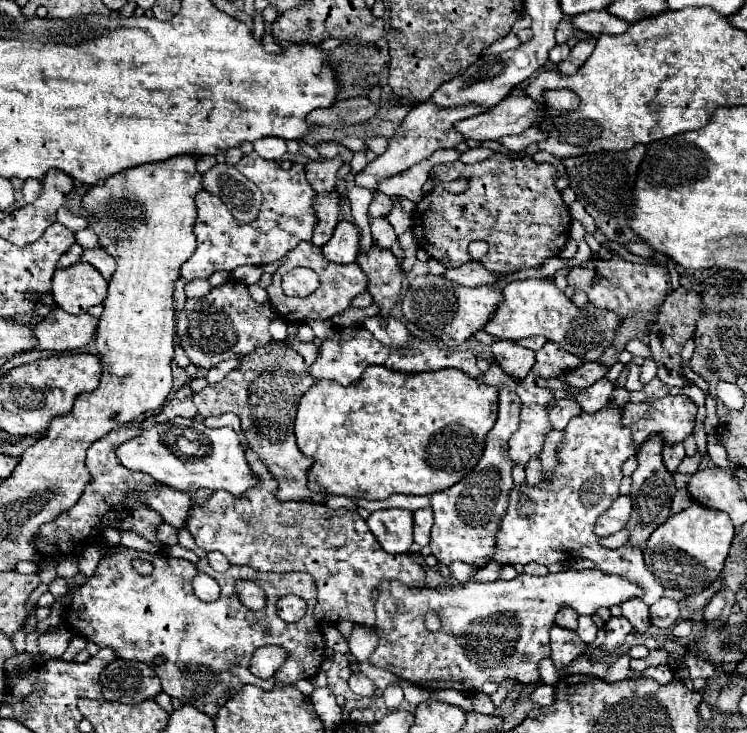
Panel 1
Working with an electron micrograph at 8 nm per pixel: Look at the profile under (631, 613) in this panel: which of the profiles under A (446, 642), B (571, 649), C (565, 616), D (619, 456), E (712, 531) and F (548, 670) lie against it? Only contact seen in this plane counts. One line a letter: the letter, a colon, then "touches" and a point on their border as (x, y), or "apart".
A: touches (631, 598)
B: apart
C: apart
D: touches (645, 603)
E: apart
F: apart

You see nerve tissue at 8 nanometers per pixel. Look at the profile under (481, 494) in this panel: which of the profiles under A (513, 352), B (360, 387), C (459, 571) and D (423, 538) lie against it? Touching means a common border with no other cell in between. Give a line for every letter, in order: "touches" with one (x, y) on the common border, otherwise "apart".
A: touches (501, 368)
B: touches (484, 439)
C: touches (462, 562)
D: touches (432, 525)

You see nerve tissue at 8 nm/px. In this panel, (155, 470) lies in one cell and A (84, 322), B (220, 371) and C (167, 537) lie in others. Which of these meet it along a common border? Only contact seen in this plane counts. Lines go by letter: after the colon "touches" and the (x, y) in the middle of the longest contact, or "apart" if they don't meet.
A: apart
B: apart
C: apart

